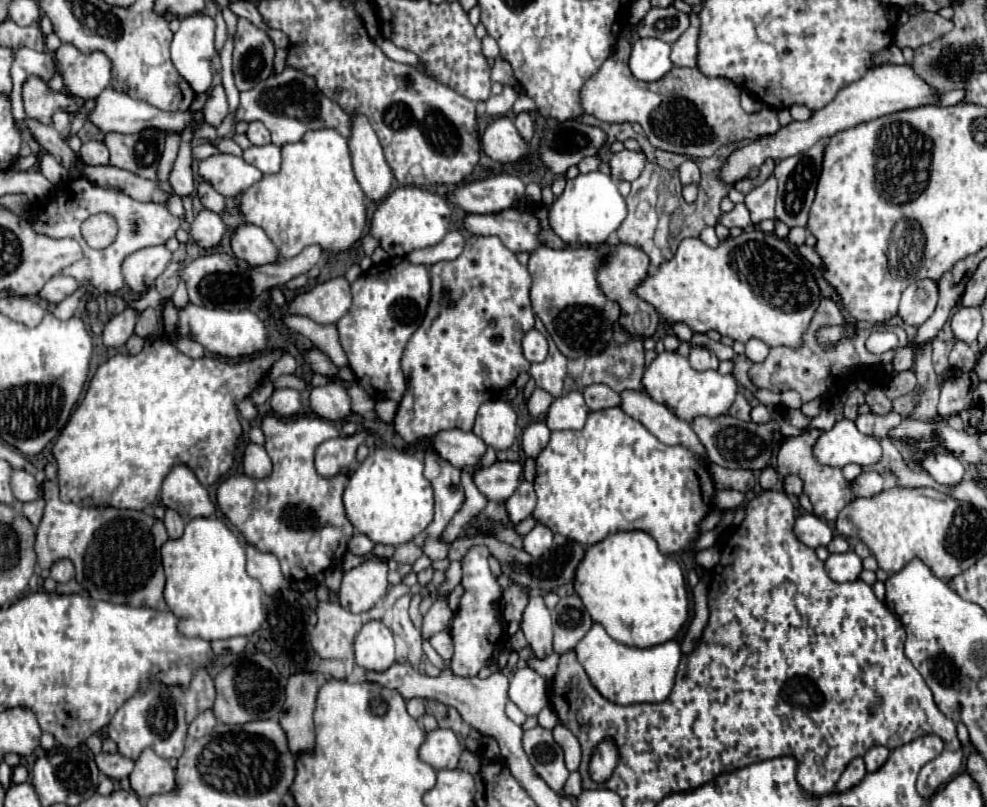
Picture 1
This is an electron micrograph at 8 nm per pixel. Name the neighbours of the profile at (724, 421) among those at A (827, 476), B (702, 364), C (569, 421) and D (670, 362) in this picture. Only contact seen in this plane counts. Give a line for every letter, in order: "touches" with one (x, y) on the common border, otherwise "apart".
A: touches (797, 435)
B: apart
C: apart
D: touches (708, 416)

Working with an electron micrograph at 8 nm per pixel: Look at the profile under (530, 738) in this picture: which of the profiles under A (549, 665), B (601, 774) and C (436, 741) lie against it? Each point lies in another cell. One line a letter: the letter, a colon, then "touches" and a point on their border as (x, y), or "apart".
A: apart
B: apart
C: apart

